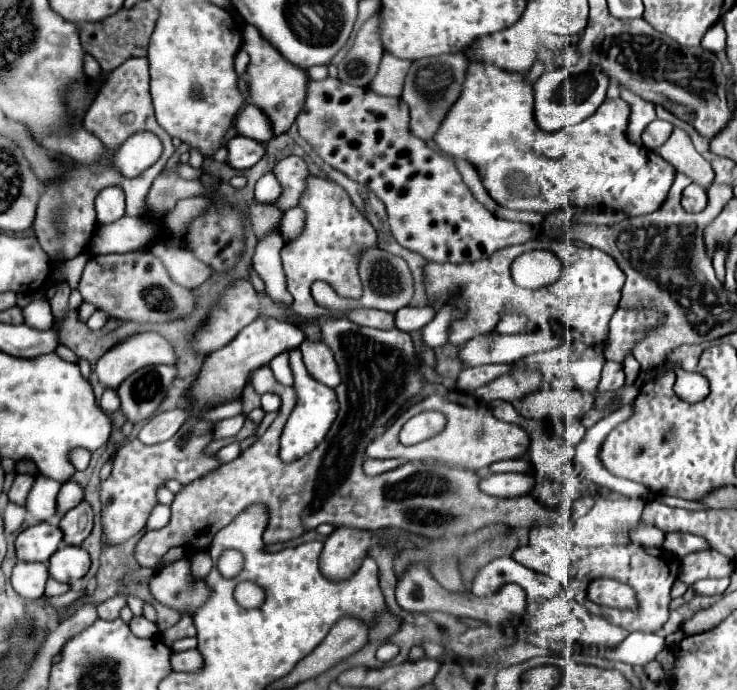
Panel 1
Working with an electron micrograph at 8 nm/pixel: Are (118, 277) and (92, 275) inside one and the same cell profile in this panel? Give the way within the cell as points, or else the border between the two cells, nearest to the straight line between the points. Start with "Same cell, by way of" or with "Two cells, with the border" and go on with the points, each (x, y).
Same cell, by way of (116, 286)

